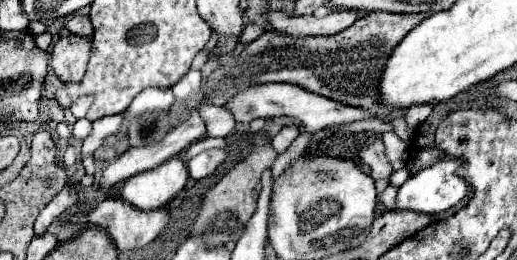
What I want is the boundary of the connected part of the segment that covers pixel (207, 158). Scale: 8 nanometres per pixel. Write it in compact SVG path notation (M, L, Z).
M208 149L208 151L202 151L200 155L192 157L188 161L188 171L190 171L190 177L192 179L202 179L206 175L210 175L226 157L226 151L224 149Z

